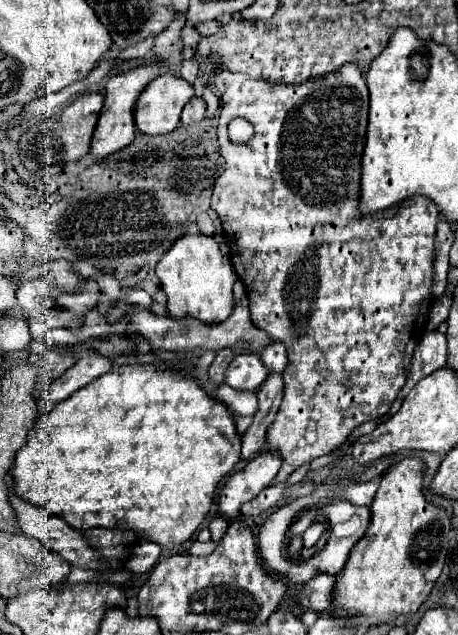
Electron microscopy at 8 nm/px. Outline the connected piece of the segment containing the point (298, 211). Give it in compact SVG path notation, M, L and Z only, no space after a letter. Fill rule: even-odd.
M348 62L340 70L310 78L302 84L270 84L266 80L246 78L246 74L234 74L228 70L216 70L216 90L222 96L220 104L220 122L218 122L218 144L220 144L220 156L224 158L224 172L214 182L214 194L212 194L212 210L222 220L224 238L230 246L230 258L234 264L234 270L238 278L244 282L248 300L250 300L250 316L256 328L264 330L270 338L282 340L288 350L288 364L284 368L284 398L278 408L274 424L266 432L266 444L268 450L282 458L280 474L276 476L276 482L288 480L288 476L300 468L306 462L312 462L318 456L330 454L334 448L338 448L346 436L360 424L380 418L390 410L394 400L398 398L402 386L406 384L414 350L420 342L420 338L426 334L428 326L428 312L434 304L432 298L432 284L434 284L434 236L436 236L436 224L440 220L440 212L436 204L426 196L418 195L406 199L388 210L374 212L374 214L362 214L360 210L360 174L362 174L362 154L366 144L366 128L368 128L368 88L364 82L364 74L354 62ZM242 116L248 122L254 124L254 136L246 144L234 144L228 138L226 126L232 118Z

